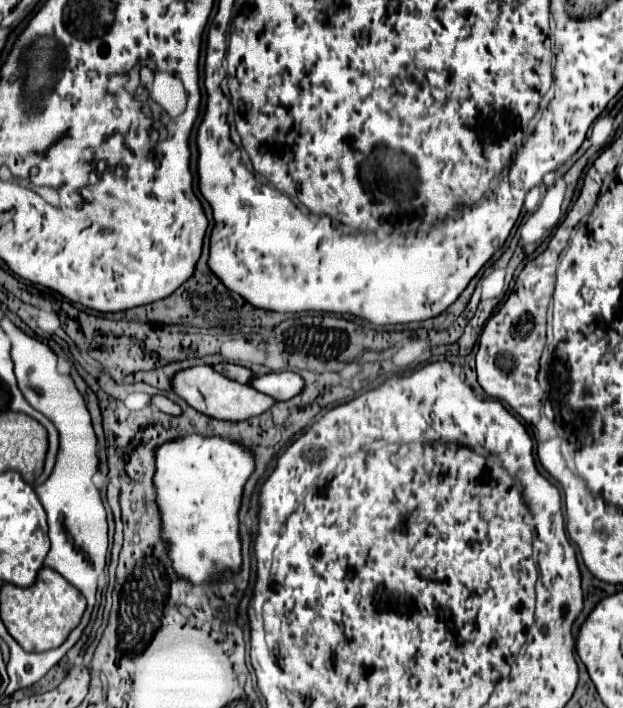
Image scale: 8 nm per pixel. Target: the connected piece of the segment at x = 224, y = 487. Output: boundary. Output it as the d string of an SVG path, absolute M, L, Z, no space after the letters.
M186 436L156 450L154 486L162 512L162 534L170 544L174 570L192 584L238 572L242 564L238 508L242 488L254 472L252 452L238 442L208 436Z

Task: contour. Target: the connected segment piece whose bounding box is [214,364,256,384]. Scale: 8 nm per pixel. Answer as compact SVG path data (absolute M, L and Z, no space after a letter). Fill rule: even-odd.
M218 364L218 366L214 366L220 374L224 374L224 376L228 376L230 380L238 380L238 382L242 382L242 384L248 384L248 382L252 382L252 378L256 378L256 374L252 372L252 370L248 370L248 368L244 368L244 366L236 366L236 364Z

